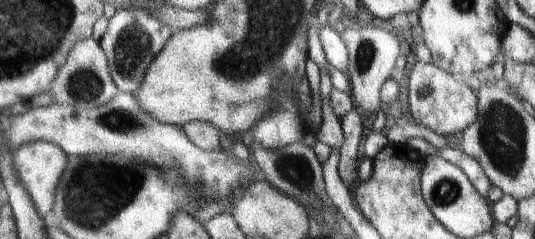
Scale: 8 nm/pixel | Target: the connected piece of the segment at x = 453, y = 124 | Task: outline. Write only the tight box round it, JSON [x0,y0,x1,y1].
[408,62,476,138]

